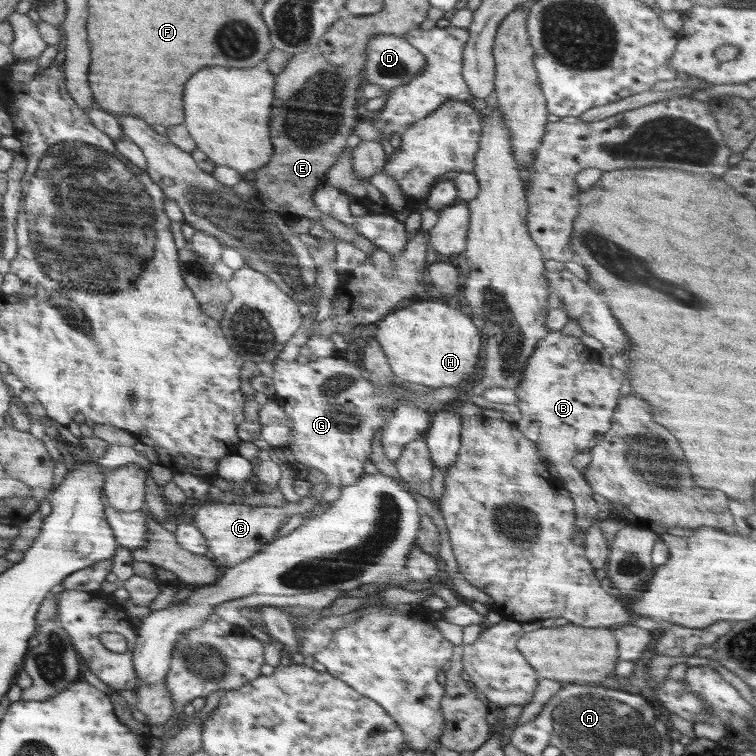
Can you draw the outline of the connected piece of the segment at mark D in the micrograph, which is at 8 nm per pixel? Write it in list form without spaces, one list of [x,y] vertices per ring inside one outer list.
[[[374,34],[368,40],[364,80],[382,86],[388,94],[408,84],[426,66],[426,56],[396,35]]]

